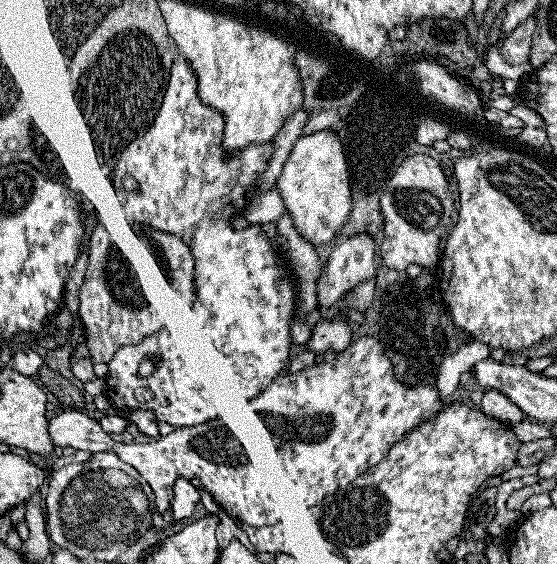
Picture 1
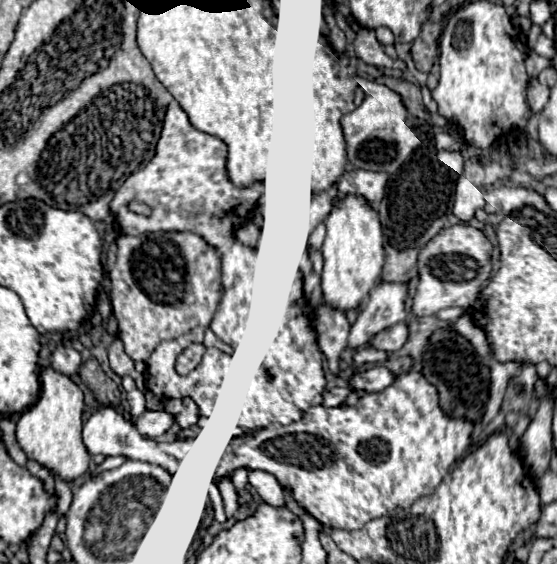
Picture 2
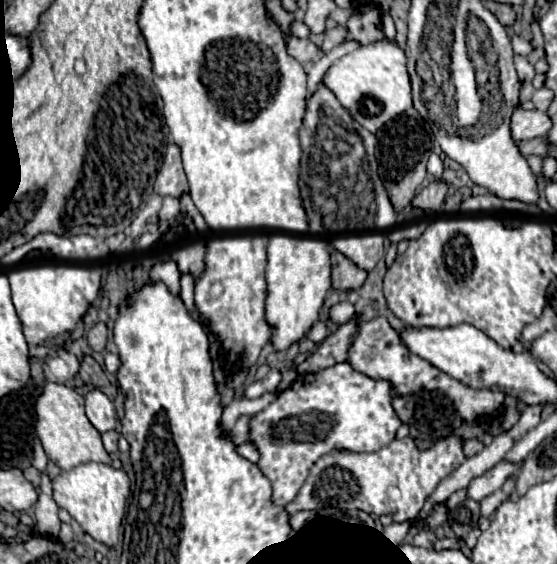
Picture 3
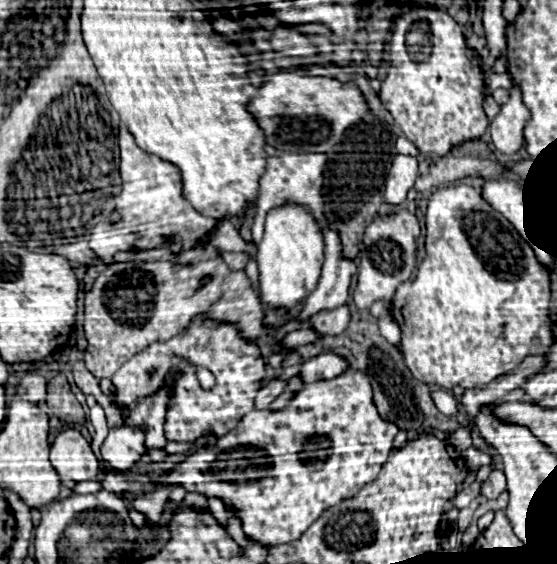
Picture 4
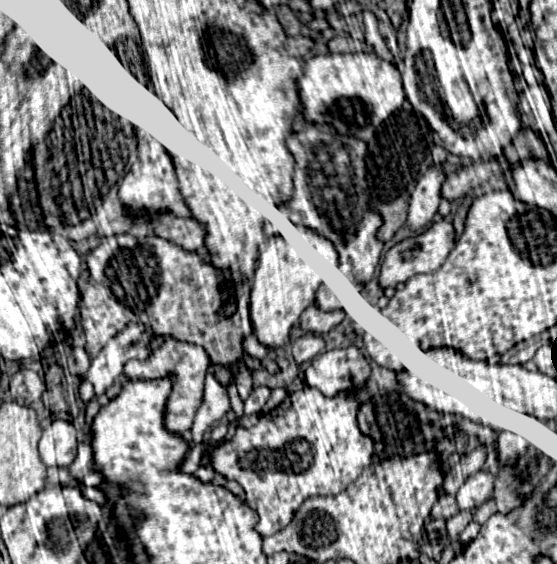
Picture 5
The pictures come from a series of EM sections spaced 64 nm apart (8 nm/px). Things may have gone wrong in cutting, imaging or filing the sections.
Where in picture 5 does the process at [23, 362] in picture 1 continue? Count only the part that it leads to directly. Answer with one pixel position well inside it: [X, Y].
[26, 387]

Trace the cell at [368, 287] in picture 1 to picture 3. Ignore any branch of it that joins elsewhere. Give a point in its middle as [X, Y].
[344, 277]

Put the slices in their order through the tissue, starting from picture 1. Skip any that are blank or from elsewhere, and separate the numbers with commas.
1, 2, 4, 5, 3

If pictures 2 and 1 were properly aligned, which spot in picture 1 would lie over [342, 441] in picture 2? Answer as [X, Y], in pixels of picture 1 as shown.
[289, 422]

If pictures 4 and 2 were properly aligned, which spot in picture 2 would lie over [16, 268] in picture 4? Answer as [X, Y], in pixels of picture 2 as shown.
[38, 227]

